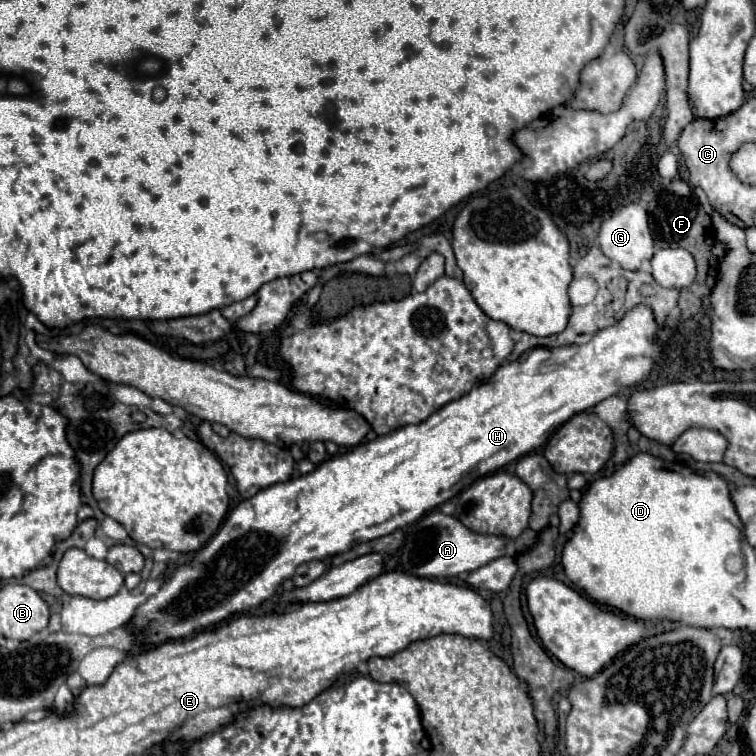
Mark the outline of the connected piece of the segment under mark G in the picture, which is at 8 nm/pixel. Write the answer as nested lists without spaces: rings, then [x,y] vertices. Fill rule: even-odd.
[[[638,204],[624,206],[614,216],[610,216],[608,220],[602,222],[598,242],[600,242],[600,250],[604,252],[604,256],[610,258],[612,262],[618,262],[624,270],[632,270],[632,272],[640,270],[642,262],[650,260],[654,254],[654,240],[652,240],[650,228],[648,228],[646,210],[642,210],[642,206],[638,206]]]

